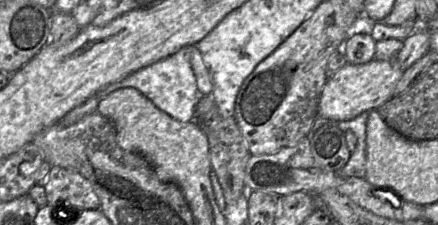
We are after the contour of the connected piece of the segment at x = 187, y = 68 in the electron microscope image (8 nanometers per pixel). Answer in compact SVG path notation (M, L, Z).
M184 46L175 54L106 86L94 96L101 100L118 89L135 88L151 100L157 108L175 120L185 123L191 122L194 119L195 108L200 96L205 96L199 93L196 77L191 66L191 53L193 49L194 46Z

